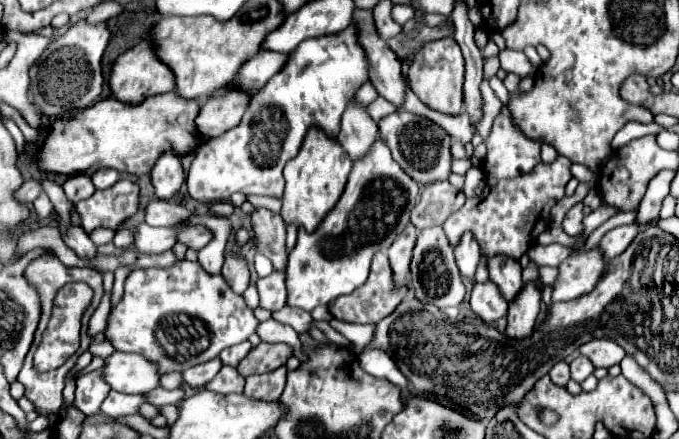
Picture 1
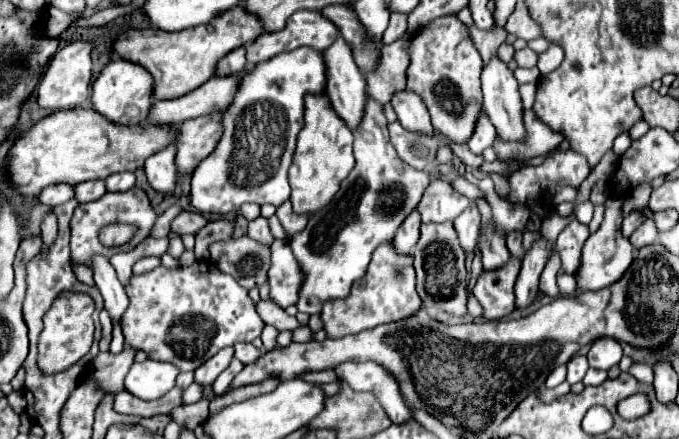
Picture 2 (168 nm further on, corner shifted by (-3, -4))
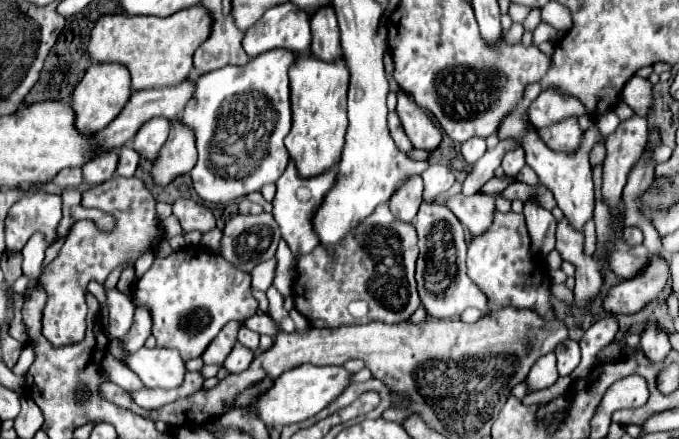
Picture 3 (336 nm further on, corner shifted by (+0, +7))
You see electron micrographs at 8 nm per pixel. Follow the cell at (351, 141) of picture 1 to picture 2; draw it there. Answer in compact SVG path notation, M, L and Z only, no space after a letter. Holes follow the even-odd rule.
M338 38L330 48L326 48L324 64L328 82L326 94L330 96L336 114L346 122L346 126L356 128L364 112L366 80L354 64L354 56L346 40Z

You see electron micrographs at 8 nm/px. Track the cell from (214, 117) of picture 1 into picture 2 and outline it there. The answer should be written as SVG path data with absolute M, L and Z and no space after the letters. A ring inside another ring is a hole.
M212 112L202 118L188 120L178 128L176 134L176 168L180 174L192 174L196 166L216 148L222 126L220 126L222 112Z

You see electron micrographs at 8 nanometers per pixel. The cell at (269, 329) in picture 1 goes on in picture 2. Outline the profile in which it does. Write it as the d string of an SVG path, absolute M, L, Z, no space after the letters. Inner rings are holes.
M264 326L260 338L262 338L266 350L274 350L276 348L276 336L278 336L278 330L274 326Z

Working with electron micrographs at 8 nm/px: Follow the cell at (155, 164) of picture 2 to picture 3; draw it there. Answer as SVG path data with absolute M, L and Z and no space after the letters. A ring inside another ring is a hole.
M155 117L151 121L147 121L147 125L143 125L143 129L139 129L139 133L133 139L133 149L145 157L147 161L155 161L159 157L159 151L163 147L163 143L167 141L169 135L169 121L163 117Z

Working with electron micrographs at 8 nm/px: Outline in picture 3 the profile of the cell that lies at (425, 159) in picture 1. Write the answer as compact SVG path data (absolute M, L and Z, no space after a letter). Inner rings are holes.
M395 111L389 113L389 131L391 131L391 137L393 137L395 145L397 145L401 151L405 151L405 153L413 151L413 143L407 139L407 135L405 135L405 131L403 131L403 125L401 125L401 121L399 121L399 117L397 117Z

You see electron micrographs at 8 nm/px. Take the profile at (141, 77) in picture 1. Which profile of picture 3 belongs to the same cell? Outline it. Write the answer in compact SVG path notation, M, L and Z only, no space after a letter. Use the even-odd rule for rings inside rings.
M93 63L85 77L79 81L79 85L73 91L71 107L75 107L77 115L77 127L81 131L101 131L105 129L127 105L131 97L131 73L121 63Z

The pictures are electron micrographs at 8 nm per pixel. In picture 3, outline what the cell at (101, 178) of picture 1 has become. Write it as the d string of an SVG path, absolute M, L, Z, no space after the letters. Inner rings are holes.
M123 145L123 147L119 149L117 175L121 175L121 177L133 177L135 169L137 169L137 163L139 163L139 155L137 155L129 145Z

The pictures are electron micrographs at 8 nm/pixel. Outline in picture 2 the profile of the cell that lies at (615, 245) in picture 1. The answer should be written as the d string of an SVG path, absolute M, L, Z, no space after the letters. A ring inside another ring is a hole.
M642 210L630 212L630 214L624 218L624 222L622 222L622 234L624 234L624 236L630 236L644 220L646 220L646 216L642 214Z

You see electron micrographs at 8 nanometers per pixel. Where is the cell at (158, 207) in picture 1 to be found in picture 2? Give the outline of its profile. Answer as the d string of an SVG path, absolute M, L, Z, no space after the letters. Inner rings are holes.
M184 210L180 212L174 220L172 220L172 230L180 236L184 234L196 234L200 228L206 226L206 218L200 212L192 212L192 210Z

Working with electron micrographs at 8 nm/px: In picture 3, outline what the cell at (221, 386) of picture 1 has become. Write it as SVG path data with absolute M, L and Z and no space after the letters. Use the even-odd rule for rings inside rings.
M235 343L233 351L227 355L223 367L225 367L229 373L239 373L239 371L243 371L243 369L249 367L249 363L253 361L253 357L255 357L255 353L253 353L251 349L241 347L239 343Z

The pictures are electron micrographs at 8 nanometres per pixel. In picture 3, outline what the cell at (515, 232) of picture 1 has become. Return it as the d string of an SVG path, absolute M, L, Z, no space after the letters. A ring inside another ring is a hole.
M571 117L567 121L561 121L559 125L551 125L547 129L539 129L539 135L543 137L545 145L559 153L573 153L579 149L583 131L577 125L577 117Z

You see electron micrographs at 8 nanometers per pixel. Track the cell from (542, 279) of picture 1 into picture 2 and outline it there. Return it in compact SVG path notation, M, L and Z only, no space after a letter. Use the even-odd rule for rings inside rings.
M558 274L558 286L562 296L572 296L578 292L578 286L574 284L574 276L570 274Z

